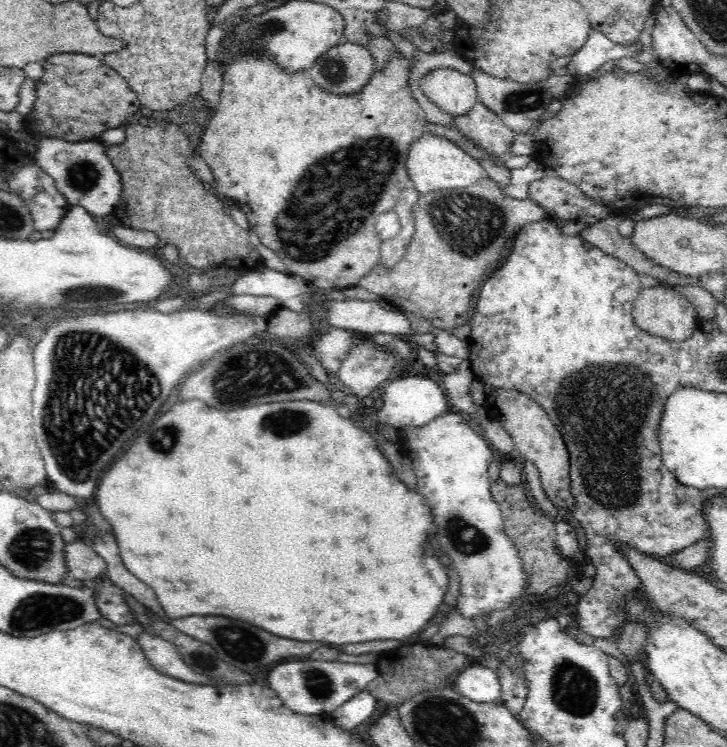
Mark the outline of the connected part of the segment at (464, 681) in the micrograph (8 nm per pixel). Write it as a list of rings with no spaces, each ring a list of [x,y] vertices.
[[[491,666],[464,667],[454,678],[453,688],[474,702],[500,702],[500,679]]]

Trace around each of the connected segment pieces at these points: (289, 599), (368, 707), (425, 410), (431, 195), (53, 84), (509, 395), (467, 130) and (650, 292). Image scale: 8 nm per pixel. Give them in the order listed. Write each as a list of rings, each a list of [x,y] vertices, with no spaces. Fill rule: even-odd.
[[[190,400],[190,402],[182,402],[176,404],[170,412],[166,412],[158,422],[154,422],[146,432],[142,432],[142,436],[138,436],[138,440],[128,448],[128,452],[106,472],[99,480],[96,492],[96,501],[99,509],[106,520],[112,525],[116,542],[120,549],[120,556],[126,568],[145,582],[148,586],[154,589],[157,594],[157,599],[163,606],[164,612],[168,618],[182,618],[190,616],[190,614],[216,614],[216,616],[230,616],[230,618],[240,618],[244,622],[250,622],[262,630],[268,630],[280,638],[290,638],[290,640],[302,640],[302,642],[328,642],[328,644],[360,644],[360,642],[372,642],[372,640],[398,640],[400,646],[411,644],[410,638],[414,634],[419,634],[423,631],[426,623],[431,620],[438,613],[438,606],[444,602],[444,594],[448,590],[448,572],[446,566],[440,564],[438,558],[428,558],[426,550],[428,550],[428,542],[430,536],[436,532],[436,524],[430,512],[430,506],[424,502],[424,496],[420,492],[410,492],[410,488],[402,482],[396,480],[390,462],[380,449],[378,449],[378,442],[372,436],[372,431],[363,430],[356,426],[352,418],[346,420],[342,414],[338,416],[334,406],[322,404],[308,400],[290,400],[284,402],[270,402],[270,404],[262,404],[262,406],[248,406],[248,408],[240,408],[240,410],[216,410],[216,408],[208,408],[204,402],[200,400]]]
[[[362,689],[348,702],[332,711],[334,724],[344,730],[352,730],[352,728],[360,726],[376,712],[376,702],[376,698],[370,691]]]
[[[415,375],[393,378],[390,384],[376,395],[383,401],[383,406],[377,413],[377,424],[393,427],[399,438],[407,427],[426,426],[428,422],[432,422],[432,419],[450,410],[444,390],[429,377]]]
[[[486,176],[466,188],[426,192],[412,208],[414,236],[408,243],[406,254],[400,262],[387,269],[381,262],[360,278],[359,286],[381,298],[389,300],[395,308],[414,313],[418,319],[429,321],[433,327],[446,330],[470,322],[472,294],[486,280],[490,270],[496,270],[506,242],[516,236],[520,226],[552,218],[552,214],[531,198],[510,198],[500,191],[501,185]]]
[[[80,53],[56,54],[42,62],[43,76],[35,81],[37,99],[34,110],[26,115],[26,128],[36,136],[58,137],[68,142],[100,140],[105,130],[124,127],[142,112],[143,106],[126,79],[100,57]]]
[[[494,388],[487,391],[494,391],[496,395],[493,406],[496,406],[505,417],[505,421],[501,421],[501,424],[514,441],[515,457],[518,460],[528,459],[533,462],[539,471],[541,486],[546,496],[559,509],[571,510],[576,499],[571,491],[570,453],[562,432],[558,430],[544,408],[526,394],[516,390]]]
[[[478,101],[468,114],[456,116],[452,123],[471,140],[475,140],[485,150],[505,159],[510,153],[516,133],[487,106]]]
[[[656,285],[654,288],[644,288],[634,301],[632,315],[634,323],[641,330],[668,340],[688,340],[701,328],[695,306],[678,291],[666,286]]]

